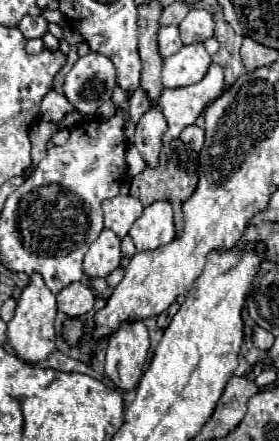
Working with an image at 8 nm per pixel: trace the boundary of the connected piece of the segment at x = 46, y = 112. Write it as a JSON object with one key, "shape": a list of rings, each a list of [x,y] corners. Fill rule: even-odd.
{"shape":[[[50,88],[40,102],[40,120],[42,122],[50,122],[50,120],[60,122],[68,112],[74,112],[72,104],[68,104],[68,100],[62,94],[58,94],[56,90]]]}

